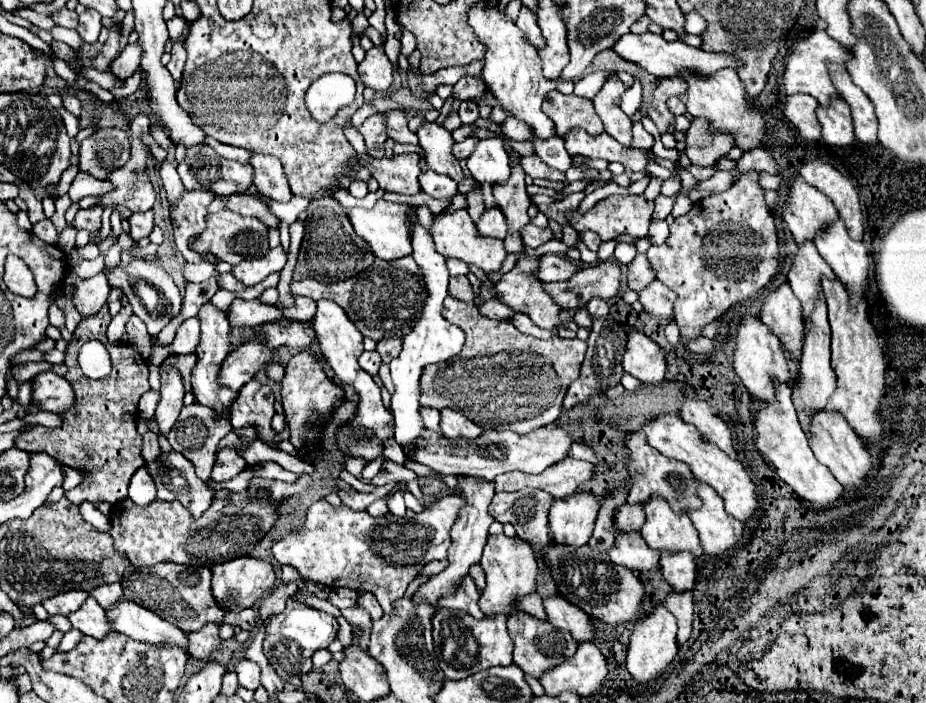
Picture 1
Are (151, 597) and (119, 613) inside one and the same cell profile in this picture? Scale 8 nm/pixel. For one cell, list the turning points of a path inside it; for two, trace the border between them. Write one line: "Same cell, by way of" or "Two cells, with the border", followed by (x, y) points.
Two cells, with the border (123, 599), (135, 602), (151, 610), (154, 614), (160, 616), (162, 620), (167, 620), (185, 633)

